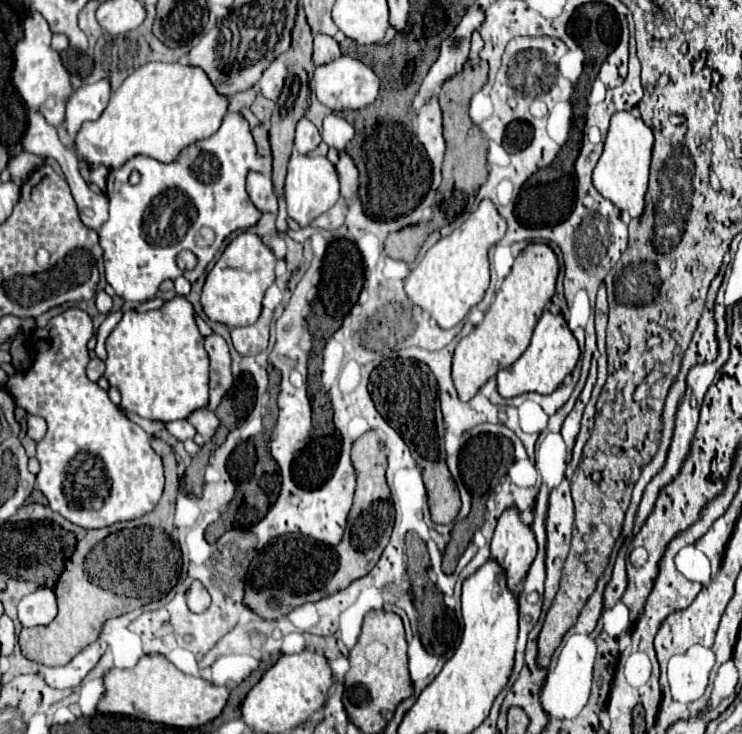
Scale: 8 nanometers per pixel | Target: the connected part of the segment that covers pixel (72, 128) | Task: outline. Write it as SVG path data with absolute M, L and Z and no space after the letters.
M101 79L97 83L79 87L67 101L65 125L69 135L75 135L85 121L99 119L101 111L107 107L109 95L111 95L109 79Z

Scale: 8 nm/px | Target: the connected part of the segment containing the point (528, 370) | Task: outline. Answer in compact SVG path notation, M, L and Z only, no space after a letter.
M543 311L525 353L513 365L509 365L509 367L505 367L505 369L501 369L497 373L499 395L501 397L517 397L517 395L527 393L527 391L549 395L575 369L575 365L579 361L579 355L581 355L579 345L577 345L575 337L573 337L571 329L567 327L567 321L563 319L563 315Z

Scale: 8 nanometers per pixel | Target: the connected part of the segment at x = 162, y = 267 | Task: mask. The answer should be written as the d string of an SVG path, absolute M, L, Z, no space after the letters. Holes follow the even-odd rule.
M227 113L221 129L211 135L209 139L203 139L203 143L189 145L181 151L181 155L173 163L161 163L157 159L135 155L131 157L123 167L109 171L107 181L107 197L109 197L109 219L99 229L99 245L103 249L103 263L105 263L105 279L115 289L115 293L129 303L141 303L147 299L153 299L159 291L161 281L165 279L177 279L185 277L187 281L197 281L197 277L205 271L207 263L215 257L217 249L229 237L233 231L249 229L253 227L261 211L253 207L249 197L243 197L245 191L245 177L249 171L259 173L271 173L269 159L257 157L257 149L249 131L249 125L241 113ZM137 169L143 177L143 183L129 185L129 173ZM205 231L211 231L205 241ZM189 249L197 255L197 267L193 271L181 271L175 263L175 257L179 251Z

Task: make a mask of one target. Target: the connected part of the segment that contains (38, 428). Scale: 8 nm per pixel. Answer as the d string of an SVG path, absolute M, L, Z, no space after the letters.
M41 417L27 419L27 437L31 437L33 441L41 441L45 431L47 431L47 423Z

